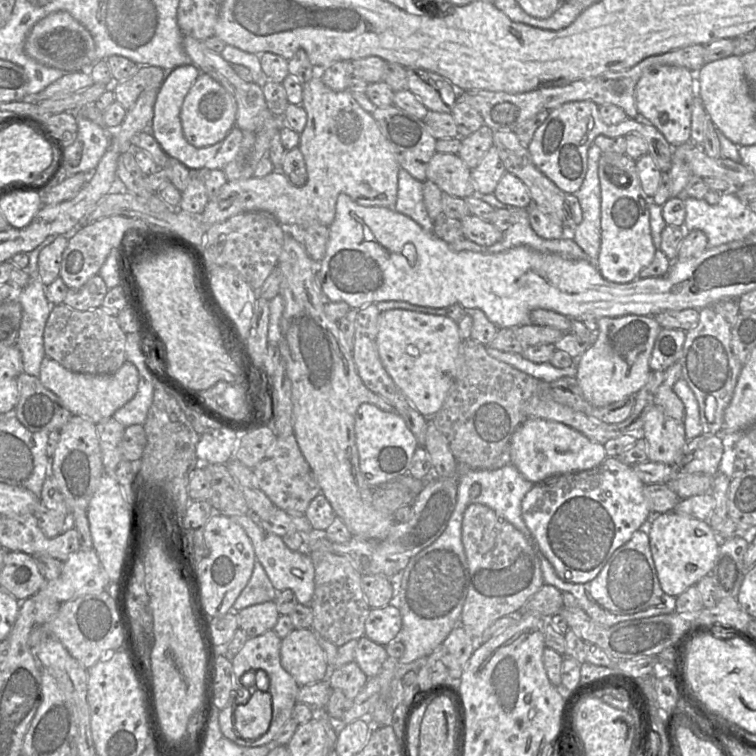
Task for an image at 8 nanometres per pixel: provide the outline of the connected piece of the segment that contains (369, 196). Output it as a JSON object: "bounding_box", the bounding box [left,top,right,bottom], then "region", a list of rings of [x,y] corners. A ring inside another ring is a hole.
{"bounding_box":[199,76,400,227],"region":[[[319,76],[303,83],[301,106],[307,113],[307,123],[300,133],[298,149],[302,152],[306,164],[306,183],[303,186],[296,186],[280,170],[261,178],[228,180],[215,196],[210,197],[204,211],[199,215],[204,223],[221,223],[241,213],[265,211],[283,225],[320,224],[329,227],[335,218],[336,202],[340,194],[346,194],[360,206],[394,209],[400,166],[372,114],[357,103],[350,91],[334,91],[327,87]]]}

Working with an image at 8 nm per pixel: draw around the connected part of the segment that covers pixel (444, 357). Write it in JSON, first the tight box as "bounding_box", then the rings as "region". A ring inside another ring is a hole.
{"bounding_box":[376,309,461,418],"region":[[[395,309],[381,312],[376,323],[376,346],[385,370],[425,418],[441,409],[451,389],[461,341],[457,323],[446,316]]]}

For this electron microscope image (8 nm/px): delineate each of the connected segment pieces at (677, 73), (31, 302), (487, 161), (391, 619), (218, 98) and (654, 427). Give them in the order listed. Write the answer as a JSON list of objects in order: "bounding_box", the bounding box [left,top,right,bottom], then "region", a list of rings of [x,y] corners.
[{"bounding_box":[635,66,696,146],"region":[[[650,66],[635,88],[638,113],[655,126],[672,146],[680,146],[691,138],[691,118],[694,104],[693,85],[696,73],[679,66]]]},{"bounding_box":[15,225,83,377],"region":[[[77,225],[77,226],[73,227],[71,230],[69,230],[67,233],[65,233],[65,234],[58,234],[58,235],[50,235],[50,236],[48,236],[36,249],[34,249],[33,251],[28,253],[29,264],[25,269],[22,269],[22,270],[25,270],[26,273],[29,274],[30,280],[29,280],[29,283],[27,284],[27,286],[25,288],[18,290],[18,292],[15,294],[16,298],[18,299],[18,301],[21,304],[21,307],[22,307],[22,319],[21,319],[20,328],[18,330],[18,336],[17,336],[17,340],[15,342],[15,345],[18,347],[18,349],[20,350],[20,352],[22,354],[23,370],[24,370],[25,373],[29,374],[30,376],[35,376],[35,377],[39,376],[41,362],[45,357],[45,350],[44,350],[44,344],[43,344],[44,328],[45,328],[47,319],[48,319],[48,317],[50,315],[51,309],[53,307],[53,305],[48,301],[48,299],[47,299],[47,297],[45,295],[46,286],[43,285],[43,283],[42,283],[42,281],[40,279],[39,273],[38,273],[38,258],[39,258],[39,254],[40,254],[40,252],[41,252],[41,250],[43,248],[45,248],[46,246],[48,246],[49,244],[54,242],[54,240],[58,236],[63,235],[67,240],[69,240],[70,238],[75,236],[75,234],[78,232],[78,230],[82,226],[83,225]]]},{"bounding_box":[470,145,506,194],"region":[[[493,145],[470,172],[476,193],[493,194],[498,182],[506,172],[498,150]]]},{"bounding_box":[365,604,402,646],"region":[[[393,604],[372,608],[365,621],[365,635],[370,640],[386,646],[397,639],[402,629],[402,615]]]},{"bounding_box":[180,73,237,148],"region":[[[200,73],[187,93],[181,107],[180,119],[185,139],[196,148],[222,142],[235,127],[237,105],[234,98],[213,77]]]},{"bounding_box":[641,405,688,465],"region":[[[656,405],[644,414],[641,437],[647,444],[648,460],[667,465],[674,465],[688,441],[683,421],[671,418]]]}]

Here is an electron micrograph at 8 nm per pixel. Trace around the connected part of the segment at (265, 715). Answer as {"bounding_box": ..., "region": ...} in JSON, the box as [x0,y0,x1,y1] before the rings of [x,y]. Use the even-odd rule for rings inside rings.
{"bounding_box":[234,691,273,738],"region":[[[254,691],[246,703],[235,705],[234,727],[241,738],[254,738],[268,731],[273,701],[268,691]]]}

